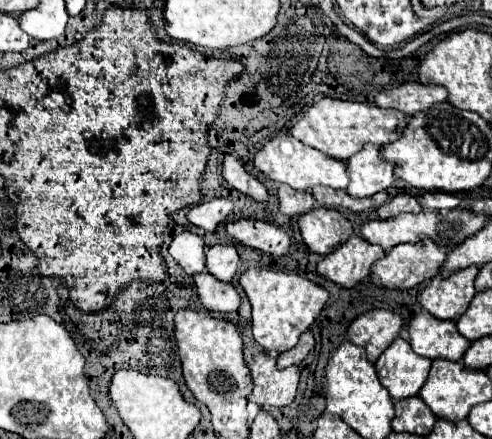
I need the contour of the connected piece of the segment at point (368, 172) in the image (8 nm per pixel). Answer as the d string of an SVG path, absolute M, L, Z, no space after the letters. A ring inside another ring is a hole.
M364 146L348 160L350 184L348 192L354 198L374 196L394 184L394 164L380 158L380 146Z

